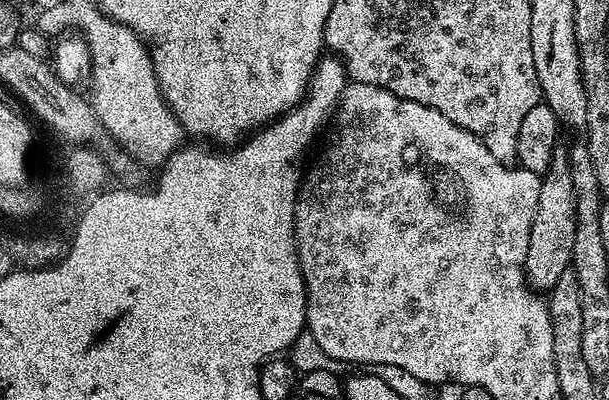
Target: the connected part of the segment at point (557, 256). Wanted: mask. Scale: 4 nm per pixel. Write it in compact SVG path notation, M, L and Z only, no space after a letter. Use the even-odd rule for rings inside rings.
M556 151L545 176L540 180L537 211L533 215L533 227L529 231L529 250L526 251L524 273L528 284L533 289L551 290L565 270L570 268L573 235L576 231L575 192L571 178L571 163L566 152Z

